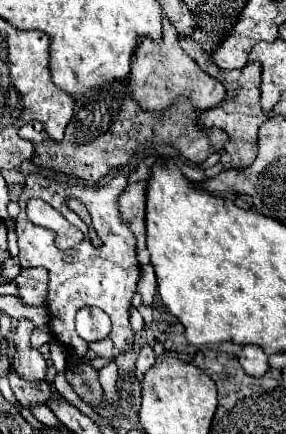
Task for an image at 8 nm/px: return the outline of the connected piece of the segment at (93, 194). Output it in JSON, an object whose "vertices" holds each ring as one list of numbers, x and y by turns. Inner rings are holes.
{"vertices":[[118,171,106,185,96,185,96,187,84,187,82,183,60,183,56,179,48,179,42,175,34,175,26,179,22,195,20,195,20,215,16,219,16,235,18,235,18,247,20,247,20,265,22,267,44,267,48,271,48,315,50,315,50,329,58,337,60,343,68,345,70,349,70,369,66,369,66,379,72,385,72,389,92,405,98,405,104,395,98,379,98,371,88,365,84,359,84,353,88,351,88,343,78,337,74,331,74,315,80,307,94,305,100,307,108,317,112,319,112,331,110,339,114,341,114,347,118,347,122,353,130,351,134,345,134,331,130,329,130,305,132,297,136,293,136,285,140,279,140,263,136,259,136,239,132,231,126,227,126,223,118,215,118,197,126,189,128,179,124,171],[38,197,50,203,54,209,58,209,74,227,78,227,84,233,84,241,72,249,58,249,52,241,50,231,44,227,38,227,28,221,26,217,26,201],[66,197,76,197,80,199,86,209,92,215,92,229,102,241,100,247,96,247,88,235,88,225,64,205]]}

